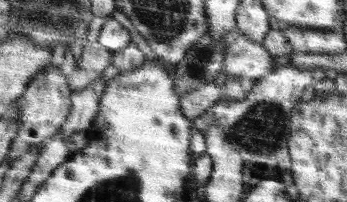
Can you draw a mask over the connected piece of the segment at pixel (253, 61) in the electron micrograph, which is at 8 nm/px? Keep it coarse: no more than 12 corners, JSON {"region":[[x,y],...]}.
{"region":[[235,35],[223,56],[224,73],[261,79],[274,68],[261,45]]}

